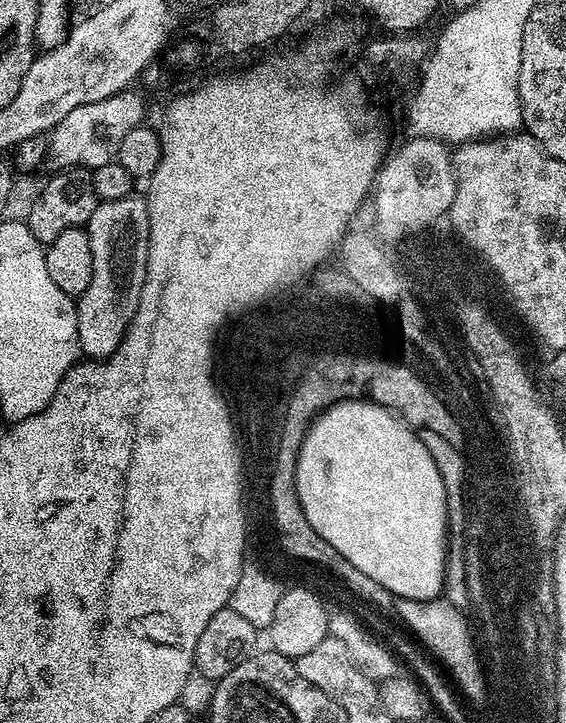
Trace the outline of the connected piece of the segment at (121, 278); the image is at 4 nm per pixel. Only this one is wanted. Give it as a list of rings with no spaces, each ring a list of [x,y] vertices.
[[[133,194],[126,198],[118,198],[114,202],[105,200],[97,203],[94,214],[88,220],[86,231],[90,238],[90,252],[94,254],[94,274],[90,278],[90,286],[76,300],[78,314],[78,338],[80,351],[85,357],[93,360],[106,360],[113,356],[132,325],[134,314],[138,310],[138,302],[142,294],[142,286],[146,282],[146,266],[148,265],[148,201],[143,195]]]

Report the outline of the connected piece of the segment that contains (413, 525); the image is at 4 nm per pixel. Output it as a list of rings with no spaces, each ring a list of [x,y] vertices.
[[[341,400],[324,409],[312,421],[308,437],[299,448],[297,492],[310,526],[350,565],[374,578],[396,598],[433,600],[446,588],[448,488],[430,451],[399,416],[366,400]]]

